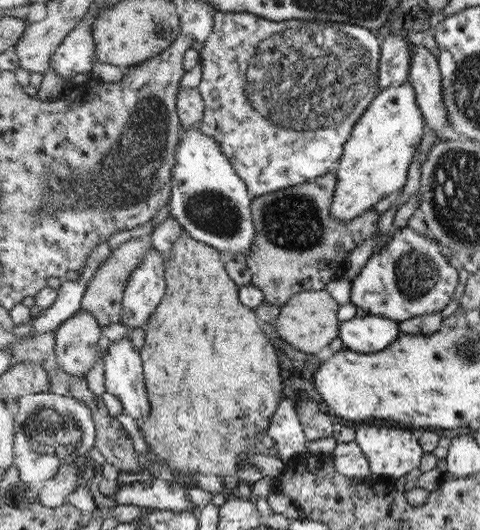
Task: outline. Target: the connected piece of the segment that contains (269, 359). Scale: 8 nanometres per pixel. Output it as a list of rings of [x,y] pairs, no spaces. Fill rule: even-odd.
[[[182,230],[180,238],[174,242],[172,252],[164,254],[166,265],[166,281],[167,289],[165,297],[161,301],[161,305],[157,311],[151,315],[151,319],[147,321],[144,327],[146,330],[146,341],[141,349],[141,361],[144,363],[145,387],[148,394],[150,406],[150,415],[144,419],[138,419],[138,429],[144,435],[147,449],[155,451],[156,455],[160,455],[165,463],[169,465],[171,471],[181,476],[184,473],[201,473],[202,475],[221,475],[226,476],[237,475],[240,469],[246,467],[247,459],[251,455],[275,455],[273,448],[266,448],[260,439],[261,431],[268,431],[268,421],[272,421],[274,413],[277,412],[278,403],[280,403],[280,391],[282,391],[282,377],[280,377],[280,365],[278,365],[278,357],[276,351],[266,335],[262,333],[262,329],[258,327],[258,319],[252,308],[244,307],[238,301],[240,295],[240,287],[228,276],[228,272],[224,269],[225,257],[221,251],[214,249],[213,246],[206,245],[201,241],[196,241]]]

